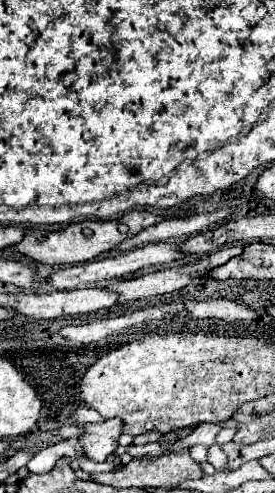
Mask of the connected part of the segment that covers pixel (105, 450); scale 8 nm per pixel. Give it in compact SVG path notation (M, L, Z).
M107 419L99 425L85 425L85 433L79 439L89 459L103 463L111 453L117 449L119 435L123 433L123 421L121 419Z

